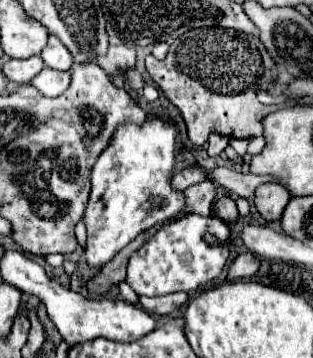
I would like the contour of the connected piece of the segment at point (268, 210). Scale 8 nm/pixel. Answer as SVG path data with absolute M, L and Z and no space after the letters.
M262 184L262 186L258 186L258 190L254 194L256 210L268 222L280 220L288 202L290 202L290 194L280 184Z

